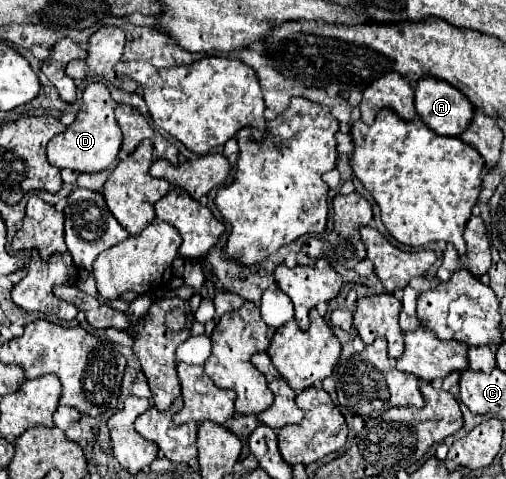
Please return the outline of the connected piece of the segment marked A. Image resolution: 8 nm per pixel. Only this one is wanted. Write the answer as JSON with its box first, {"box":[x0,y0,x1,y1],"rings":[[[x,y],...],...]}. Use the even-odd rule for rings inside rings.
{"box":[415,78,473,138],"rings":[[[421,78],[415,88],[415,108],[423,124],[439,136],[459,138],[471,118],[473,104],[447,82],[437,82],[435,78]]]}

